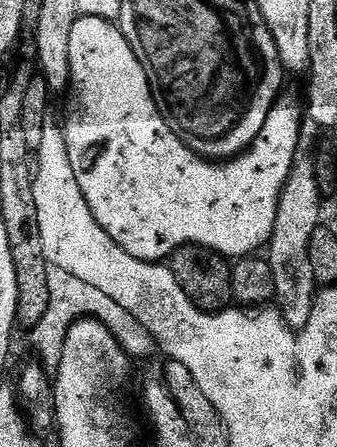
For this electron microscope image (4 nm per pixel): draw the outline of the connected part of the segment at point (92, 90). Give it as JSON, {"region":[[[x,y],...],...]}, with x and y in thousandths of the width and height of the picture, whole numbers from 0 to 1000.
{"region":[[[237,36],[226,54],[214,54],[214,83],[208,112],[208,197],[202,221],[208,219],[208,257],[190,271],[190,298],[196,304],[196,329],[202,331],[202,358],[214,367],[214,385],[226,385],[226,412],[237,412],[237,430],[249,430],[249,447],[285,483],[285,501],[380,564],[404,582],[427,582],[460,591],[501,579],[507,568],[525,564],[537,550],[602,550],[620,559],[638,559],[674,582],[709,582],[733,573],[754,573],[769,566],[798,544],[810,528],[810,506],[819,501],[825,459],[834,447],[834,430],[846,407],[866,385],[869,367],[890,347],[884,324],[896,318],[896,264],[902,273],[902,246],[893,235],[884,237],[861,219],[828,217],[813,237],[795,251],[795,268],[783,268],[783,286],[760,304],[760,313],[739,331],[718,338],[715,345],[697,345],[680,358],[635,360],[602,353],[576,336],[561,336],[525,300],[516,298],[501,273],[481,262],[469,248],[469,237],[457,228],[457,210],[445,204],[439,170],[427,161],[418,134],[404,125],[404,116],[380,98],[380,89],[365,81],[359,65],[329,43],[288,40],[285,36]]]}

